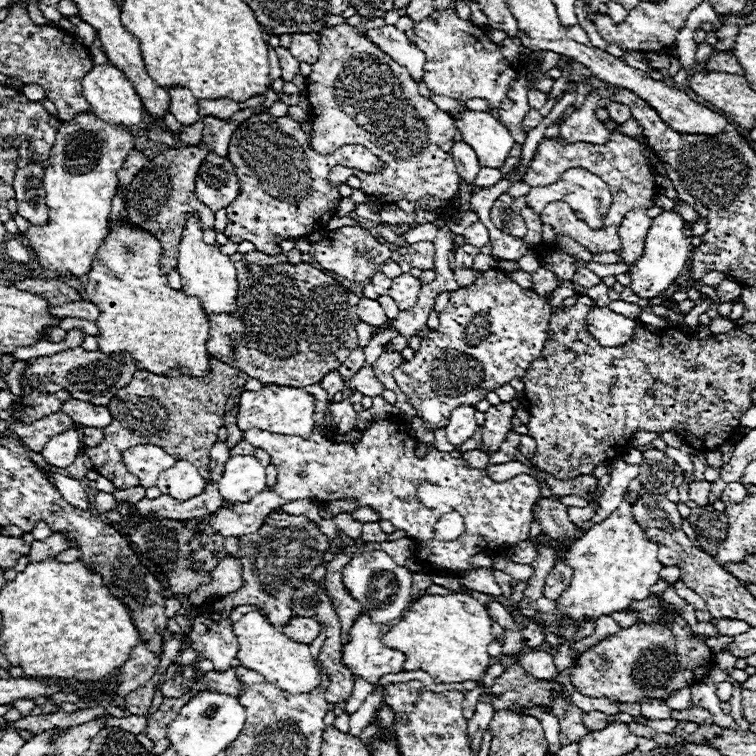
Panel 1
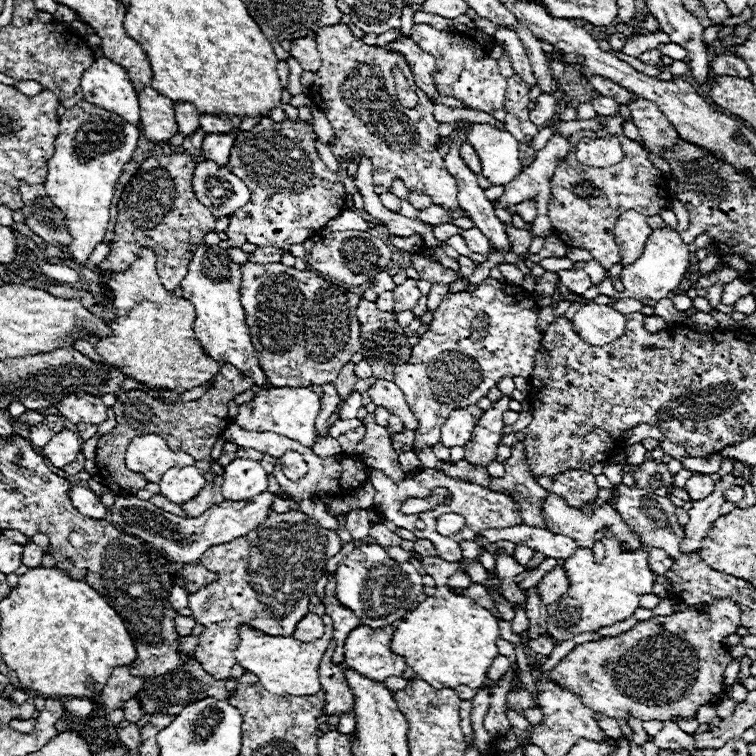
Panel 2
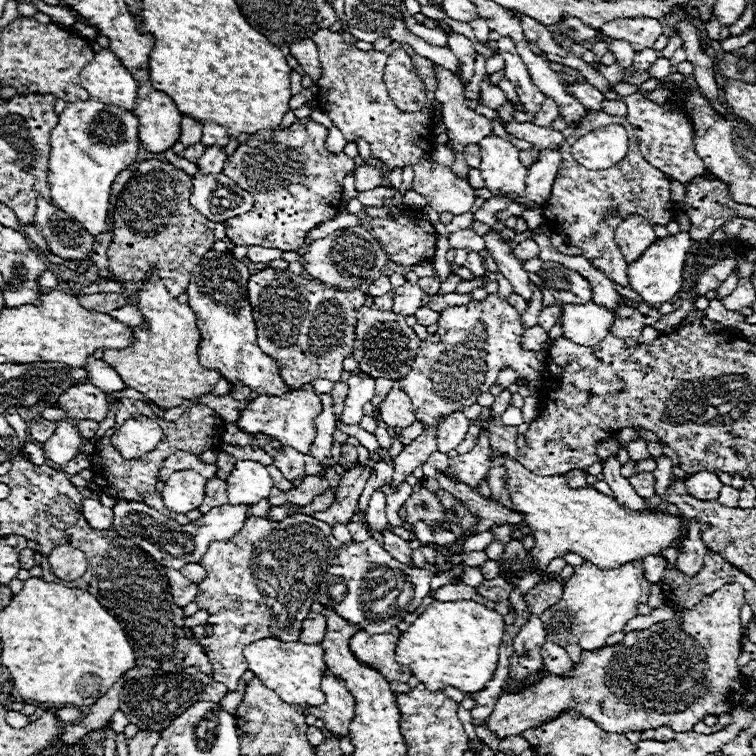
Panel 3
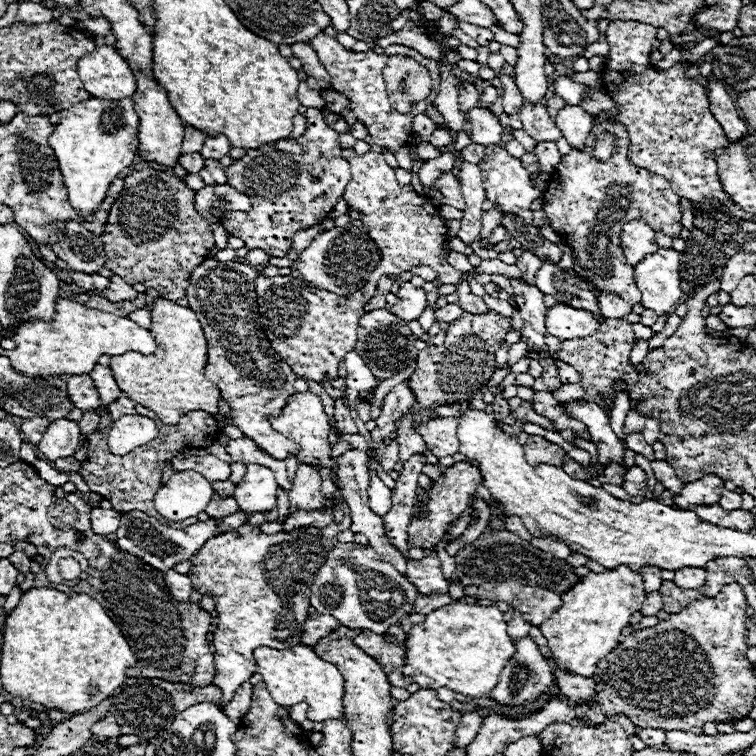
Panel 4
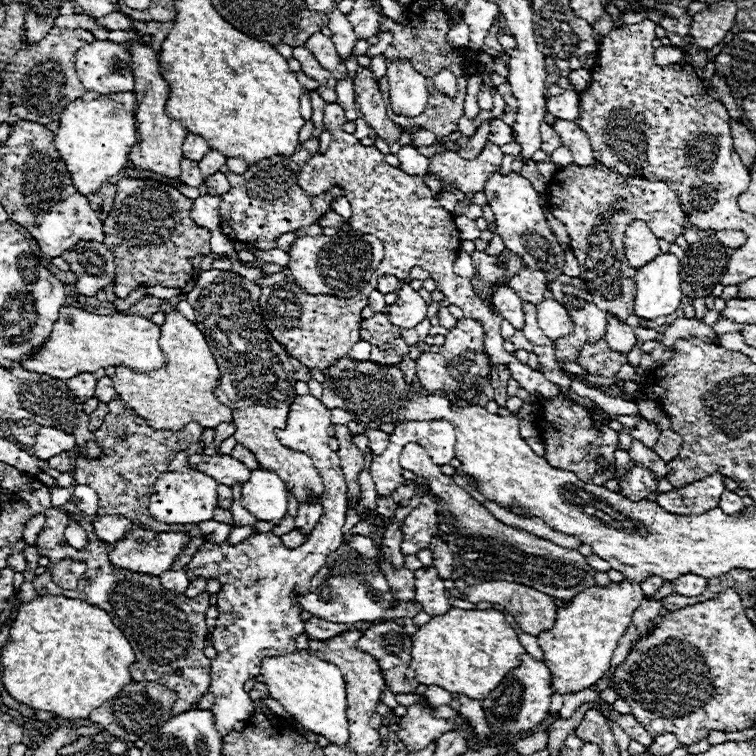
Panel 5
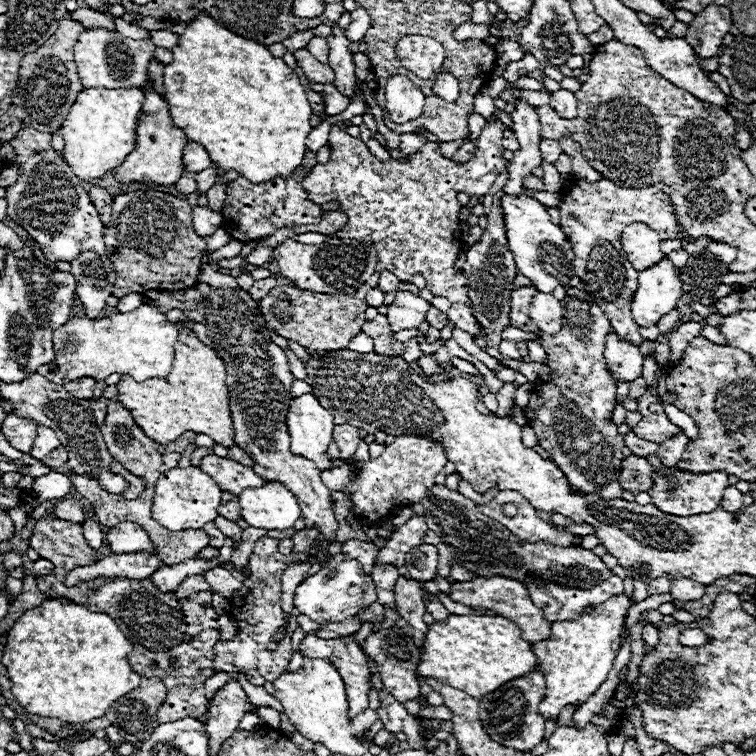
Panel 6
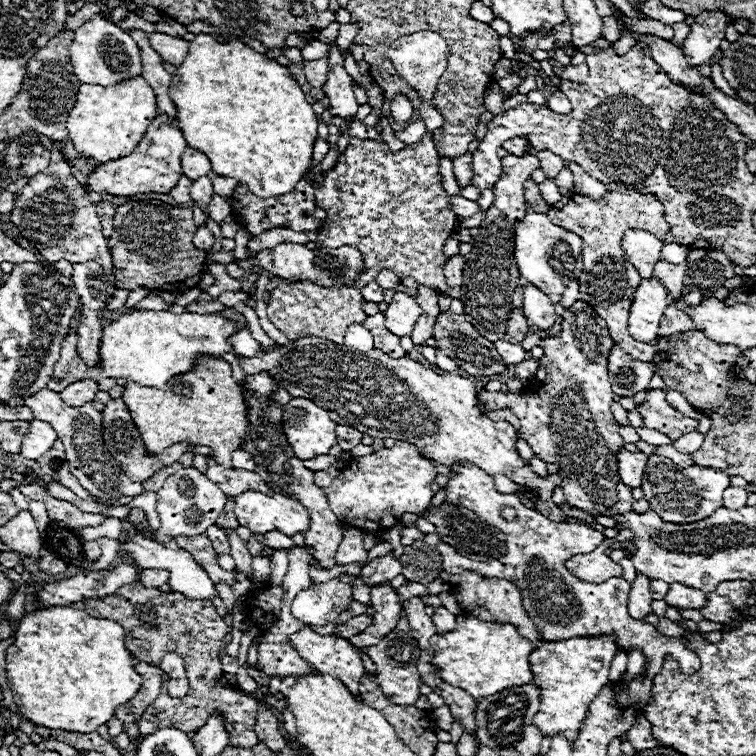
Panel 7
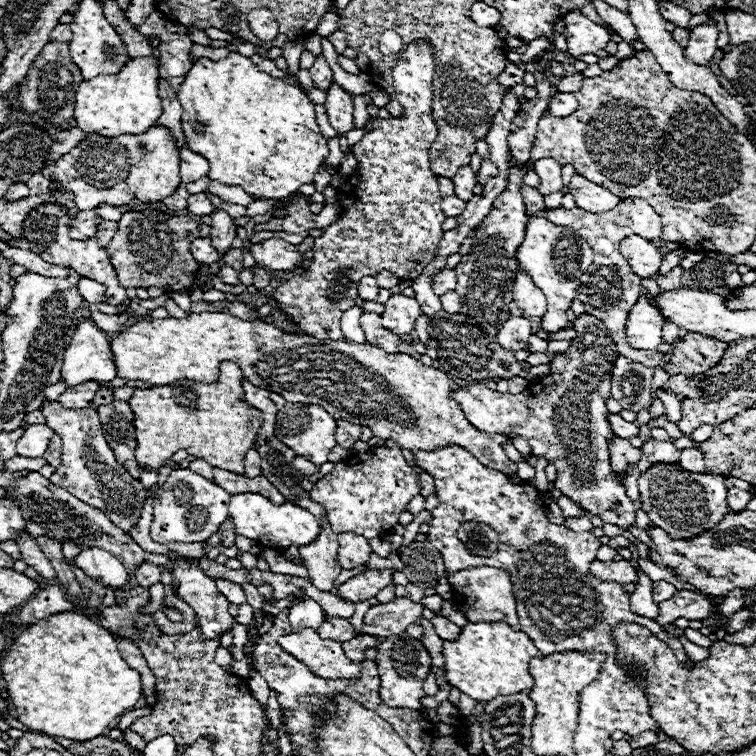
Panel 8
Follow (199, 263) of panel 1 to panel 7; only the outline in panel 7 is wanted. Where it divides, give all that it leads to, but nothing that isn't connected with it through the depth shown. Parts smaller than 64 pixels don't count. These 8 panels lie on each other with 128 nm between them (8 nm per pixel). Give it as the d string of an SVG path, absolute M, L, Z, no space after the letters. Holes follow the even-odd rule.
M246 324L238 326L236 334L232 334L228 338L230 346L234 348L234 352L240 356L240 358L254 358L262 348L260 348L260 342L252 338L252 332L248 330ZM258 372L258 374L246 374L244 376L246 384L244 384L244 400L246 400L246 408L248 408L248 434L242 442L242 448L246 452L252 454L252 460L256 460L256 472L264 478L264 482L268 482L268 486L276 492L288 492L292 496L296 496L296 500L300 500L300 504L304 504L304 508L308 508L310 514L310 528L306 530L306 544L314 546L314 560L318 560L324 568L332 568L336 550L342 542L342 526L338 516L330 510L328 498L324 494L324 490L320 486L316 486L314 482L314 472L308 470L304 466L304 460L294 456L292 446L288 444L284 432L282 432L282 408L276 406L268 406L266 400L270 400L270 394L278 390L278 384L274 382L274 378L268 372Z

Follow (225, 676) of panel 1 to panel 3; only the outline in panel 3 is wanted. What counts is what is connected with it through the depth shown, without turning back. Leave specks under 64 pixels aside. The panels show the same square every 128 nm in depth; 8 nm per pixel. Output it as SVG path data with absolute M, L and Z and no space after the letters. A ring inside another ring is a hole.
M184 668L180 672L168 672L162 676L146 676L128 680L124 686L124 692L120 694L120 710L128 716L130 722L138 724L138 728L144 730L164 730L168 724L186 708L190 708L194 702L210 700L220 702L226 696L226 686L216 682L212 676L202 674L196 668Z

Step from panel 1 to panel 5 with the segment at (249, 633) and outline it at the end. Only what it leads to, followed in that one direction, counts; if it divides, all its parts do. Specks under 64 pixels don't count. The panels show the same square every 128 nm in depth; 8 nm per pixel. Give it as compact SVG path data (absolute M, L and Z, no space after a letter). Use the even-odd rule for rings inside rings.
M298 650L286 656L266 656L260 662L260 674L266 678L270 698L278 700L286 712L290 712L300 726L306 730L326 736L330 742L346 746L348 730L346 730L346 692L344 678L340 670L306 650Z

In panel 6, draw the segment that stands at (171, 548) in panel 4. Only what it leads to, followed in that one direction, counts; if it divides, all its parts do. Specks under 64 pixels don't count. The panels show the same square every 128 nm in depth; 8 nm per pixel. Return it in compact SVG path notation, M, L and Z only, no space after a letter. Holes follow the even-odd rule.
M132 552L132 554L110 554L92 566L76 566L66 574L66 586L76 586L78 582L94 580L98 576L106 578L148 578L160 568L162 560L158 552Z

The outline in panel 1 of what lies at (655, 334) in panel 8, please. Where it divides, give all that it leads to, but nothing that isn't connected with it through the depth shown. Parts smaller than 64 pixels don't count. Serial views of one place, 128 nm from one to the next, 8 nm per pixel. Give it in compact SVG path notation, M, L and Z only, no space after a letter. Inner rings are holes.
M664 210L660 216L652 220L652 226L646 236L644 256L640 256L640 260L630 270L630 278L632 278L630 288L640 298L654 298L662 290L666 290L678 278L680 270L690 258L690 238L684 236L682 228L684 228L684 218L674 210Z

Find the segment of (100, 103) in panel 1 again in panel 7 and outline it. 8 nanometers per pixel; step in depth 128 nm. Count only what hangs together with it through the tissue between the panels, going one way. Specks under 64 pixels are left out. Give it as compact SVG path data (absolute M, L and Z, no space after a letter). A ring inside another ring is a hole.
M92 16L86 24L82 24L76 30L76 36L70 48L70 62L74 66L78 80L84 84L110 86L130 78L138 78L142 74L140 48L136 46L132 36L128 36L124 30L120 30L116 24L108 22L102 16Z

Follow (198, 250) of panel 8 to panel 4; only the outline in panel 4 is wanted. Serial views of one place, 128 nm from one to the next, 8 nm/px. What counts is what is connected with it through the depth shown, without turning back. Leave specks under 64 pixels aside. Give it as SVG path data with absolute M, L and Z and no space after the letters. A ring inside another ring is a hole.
M206 184L196 192L196 202L194 202L196 212L200 212L208 222L216 224L220 222L228 212L242 210L248 212L252 208L250 198L238 190L234 190L228 184Z

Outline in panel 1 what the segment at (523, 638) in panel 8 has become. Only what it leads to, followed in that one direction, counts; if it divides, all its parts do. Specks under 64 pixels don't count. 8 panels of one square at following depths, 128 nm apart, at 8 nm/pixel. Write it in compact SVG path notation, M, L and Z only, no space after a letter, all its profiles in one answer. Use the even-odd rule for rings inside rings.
M426 594L410 604L410 608L404 612L404 618L396 626L392 626L382 640L388 648L400 648L400 652L406 654L404 670L424 670L438 684L454 684L454 682L466 682L466 680L478 682L482 680L486 668L492 662L492 658L488 656L488 644L494 640L490 632L490 624L492 624L492 618L488 616L488 610L472 596Z

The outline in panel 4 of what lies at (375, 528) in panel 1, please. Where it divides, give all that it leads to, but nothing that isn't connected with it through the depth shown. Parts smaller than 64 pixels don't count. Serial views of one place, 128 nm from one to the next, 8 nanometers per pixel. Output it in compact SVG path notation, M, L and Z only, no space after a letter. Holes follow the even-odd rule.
M428 556L422 560L406 558L406 576L418 584L420 594L432 594L432 592L448 592L448 582L442 576L440 570L440 558Z

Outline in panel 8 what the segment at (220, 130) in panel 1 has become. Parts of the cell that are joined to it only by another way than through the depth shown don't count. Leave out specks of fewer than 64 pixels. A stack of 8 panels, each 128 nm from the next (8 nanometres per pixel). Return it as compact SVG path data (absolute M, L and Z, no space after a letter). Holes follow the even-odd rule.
M214 210L210 214L212 218L212 244L220 252L220 256L232 248L232 240L236 238L236 228L232 224L232 218L224 210Z

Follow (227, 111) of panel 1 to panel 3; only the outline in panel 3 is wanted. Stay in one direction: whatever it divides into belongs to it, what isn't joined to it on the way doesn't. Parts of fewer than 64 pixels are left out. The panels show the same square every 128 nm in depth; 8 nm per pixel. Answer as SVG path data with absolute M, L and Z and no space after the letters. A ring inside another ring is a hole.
M204 122L204 128L202 128L202 144L204 146L212 146L212 144L226 146L228 140L230 140L228 132L222 126L212 124L212 122Z

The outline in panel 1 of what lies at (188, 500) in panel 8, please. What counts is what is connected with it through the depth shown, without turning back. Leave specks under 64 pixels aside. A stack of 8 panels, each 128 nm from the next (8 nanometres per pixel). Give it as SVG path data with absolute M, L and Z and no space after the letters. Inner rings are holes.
M176 460L176 464L160 474L156 484L162 494L168 494L176 500L190 500L204 492L204 478L198 474L196 466L188 460Z

